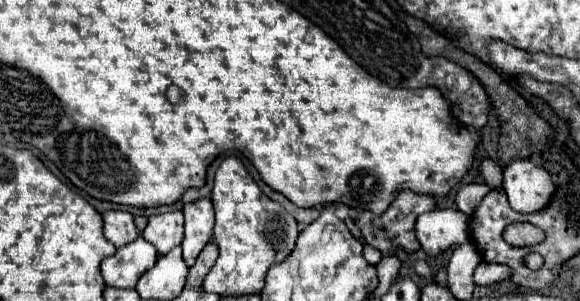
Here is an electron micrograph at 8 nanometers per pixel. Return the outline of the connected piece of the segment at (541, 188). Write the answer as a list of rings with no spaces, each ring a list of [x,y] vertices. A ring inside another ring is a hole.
[[[518,159],[504,169],[502,189],[514,211],[534,213],[550,201],[554,183],[546,169],[536,167],[530,159]]]

